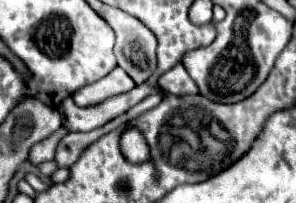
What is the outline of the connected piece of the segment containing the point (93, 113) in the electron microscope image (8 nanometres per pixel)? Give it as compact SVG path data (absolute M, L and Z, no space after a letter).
M139 85L141 89L127 91L125 95L113 95L113 99L107 99L105 103L93 105L93 107L77 107L73 103L73 99L65 99L61 103L61 112L65 118L65 126L73 126L73 131L91 131L97 129L101 125L105 125L109 119L121 115L123 111L127 111L129 107L137 105L143 97L151 95L153 91L145 89L143 85Z

